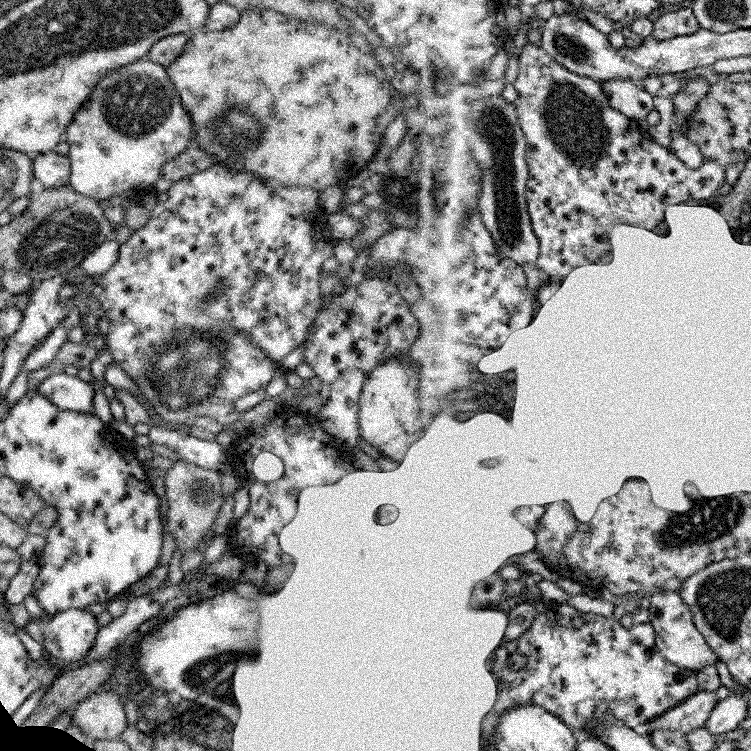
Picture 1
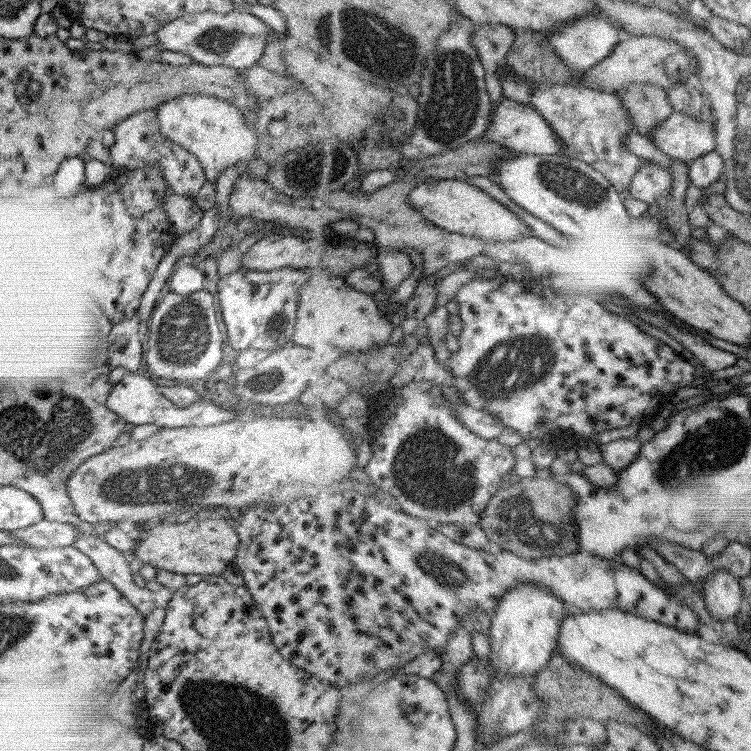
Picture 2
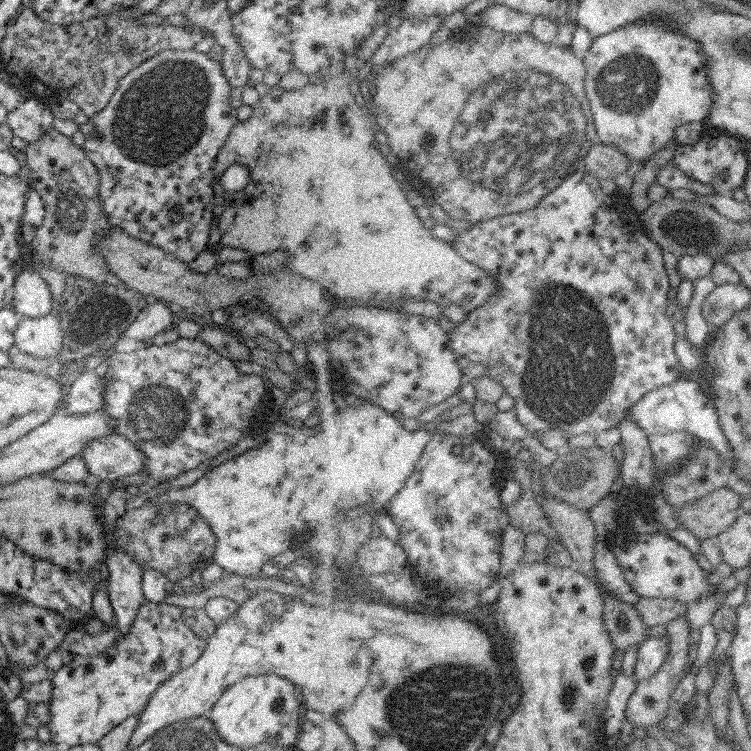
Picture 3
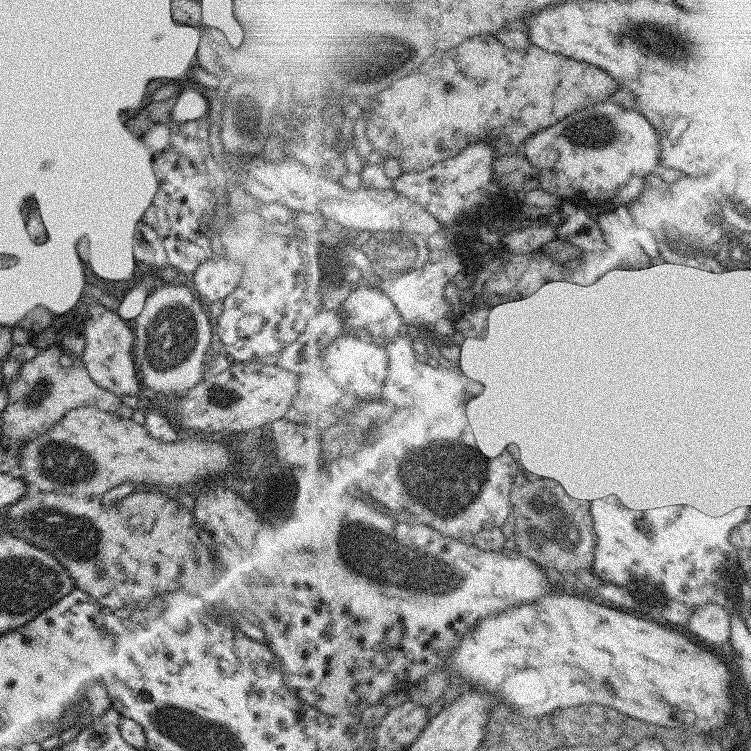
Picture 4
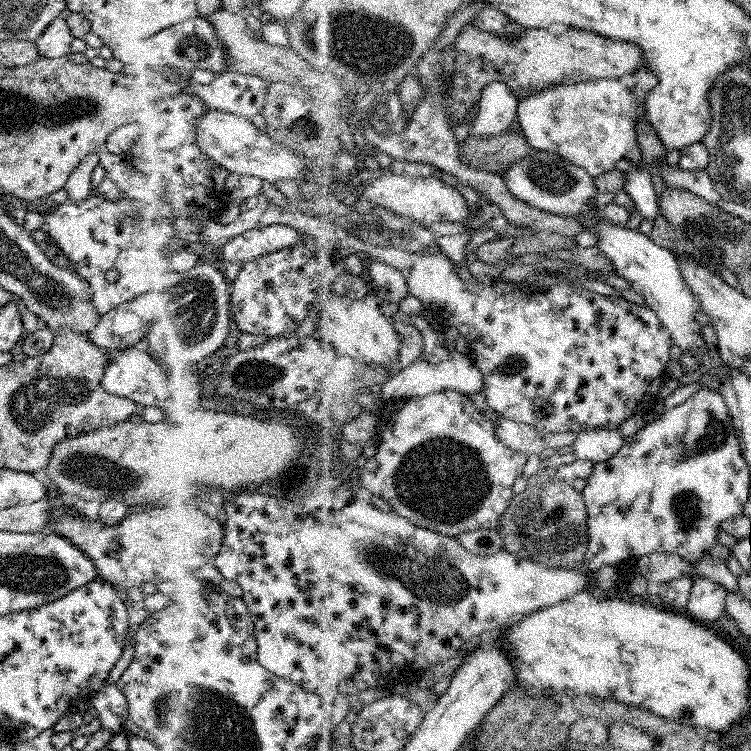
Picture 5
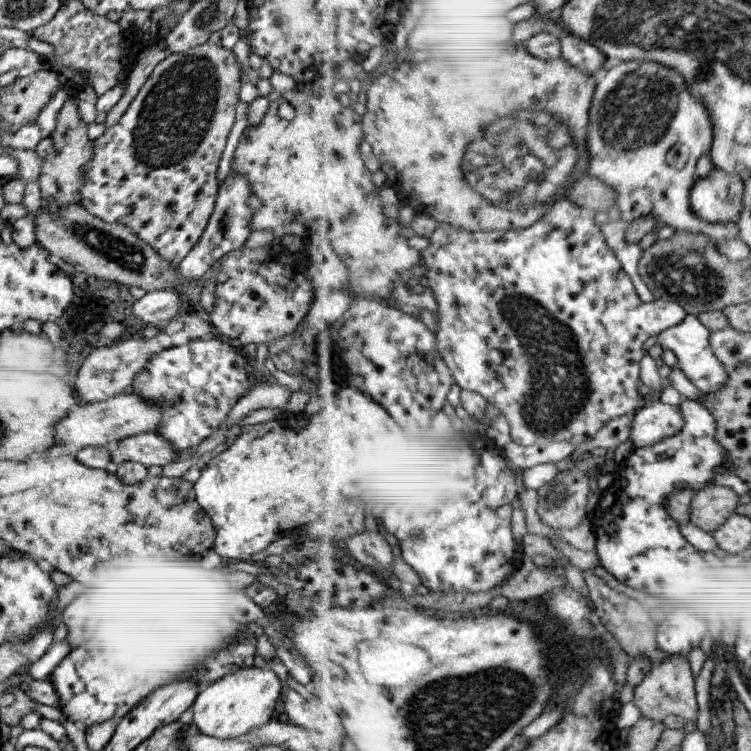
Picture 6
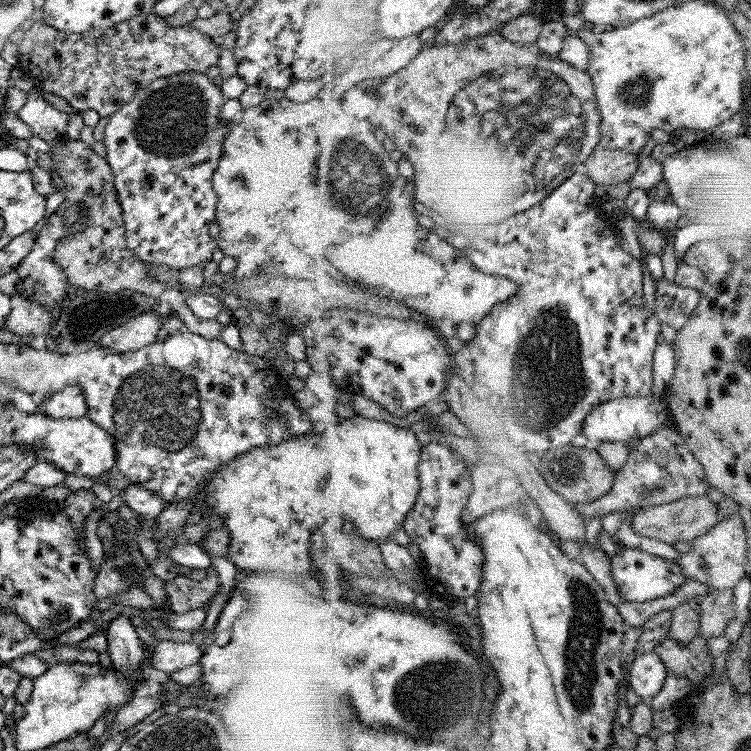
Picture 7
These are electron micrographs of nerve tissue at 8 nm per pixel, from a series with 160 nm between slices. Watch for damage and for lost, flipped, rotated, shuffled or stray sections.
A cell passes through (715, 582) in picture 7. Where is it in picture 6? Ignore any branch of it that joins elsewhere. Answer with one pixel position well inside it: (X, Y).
(739, 533)

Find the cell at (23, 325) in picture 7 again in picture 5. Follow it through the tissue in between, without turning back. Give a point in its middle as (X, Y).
(29, 406)

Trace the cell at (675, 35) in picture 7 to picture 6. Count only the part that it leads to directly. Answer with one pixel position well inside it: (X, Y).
(643, 133)

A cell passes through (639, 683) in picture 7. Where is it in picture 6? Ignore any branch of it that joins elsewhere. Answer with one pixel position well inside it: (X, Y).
(681, 633)

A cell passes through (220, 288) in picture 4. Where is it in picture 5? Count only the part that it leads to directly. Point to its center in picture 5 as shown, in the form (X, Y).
(252, 244)

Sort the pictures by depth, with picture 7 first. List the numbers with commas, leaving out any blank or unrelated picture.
7, 3, 6, 1, 4, 5, 2

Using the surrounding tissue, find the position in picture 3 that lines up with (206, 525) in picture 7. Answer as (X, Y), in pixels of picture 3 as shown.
(204, 528)

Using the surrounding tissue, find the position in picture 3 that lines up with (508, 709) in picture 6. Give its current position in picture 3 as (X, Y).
(496, 701)

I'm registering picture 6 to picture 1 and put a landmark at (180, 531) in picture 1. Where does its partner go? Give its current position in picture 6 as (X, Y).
(570, 542)

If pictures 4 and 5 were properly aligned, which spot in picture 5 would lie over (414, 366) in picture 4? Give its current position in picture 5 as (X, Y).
(428, 355)

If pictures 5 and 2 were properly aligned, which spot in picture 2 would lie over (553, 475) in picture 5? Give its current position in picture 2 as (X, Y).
(545, 470)

